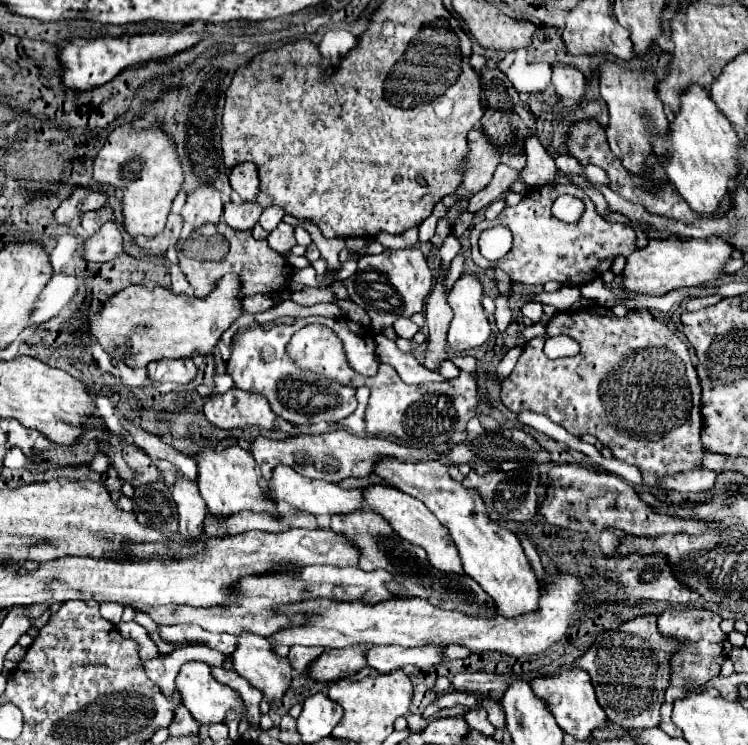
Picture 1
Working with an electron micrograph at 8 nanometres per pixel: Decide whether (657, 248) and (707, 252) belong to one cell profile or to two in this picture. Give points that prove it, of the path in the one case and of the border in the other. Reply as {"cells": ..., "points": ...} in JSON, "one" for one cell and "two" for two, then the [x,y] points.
{"cells":"one","points":[[682,260]]}

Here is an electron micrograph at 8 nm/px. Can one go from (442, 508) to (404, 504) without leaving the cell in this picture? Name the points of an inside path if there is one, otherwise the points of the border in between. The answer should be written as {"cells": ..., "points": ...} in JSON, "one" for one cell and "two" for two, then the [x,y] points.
{"cells":"two","points":[[390,485],[424,503],[436,516],[436,519],[440,521],[441,526],[444,526],[445,530],[449,531],[449,535]]}

